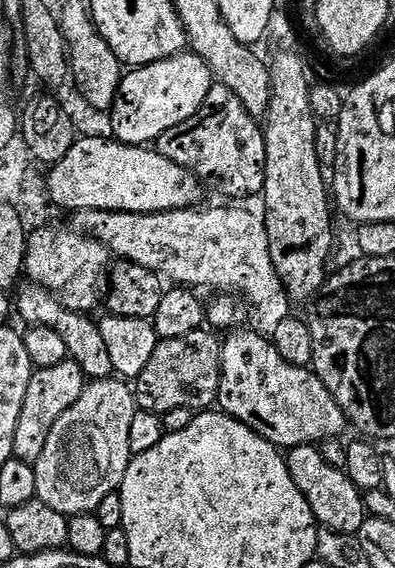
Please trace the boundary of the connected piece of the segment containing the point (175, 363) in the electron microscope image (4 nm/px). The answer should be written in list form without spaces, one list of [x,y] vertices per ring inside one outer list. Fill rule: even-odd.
[[[199,330],[186,337],[159,339],[156,350],[152,350],[152,358],[148,358],[148,366],[138,375],[136,392],[141,407],[143,404],[154,412],[174,412],[177,408],[206,410],[217,401],[221,377],[222,344],[206,330]]]

